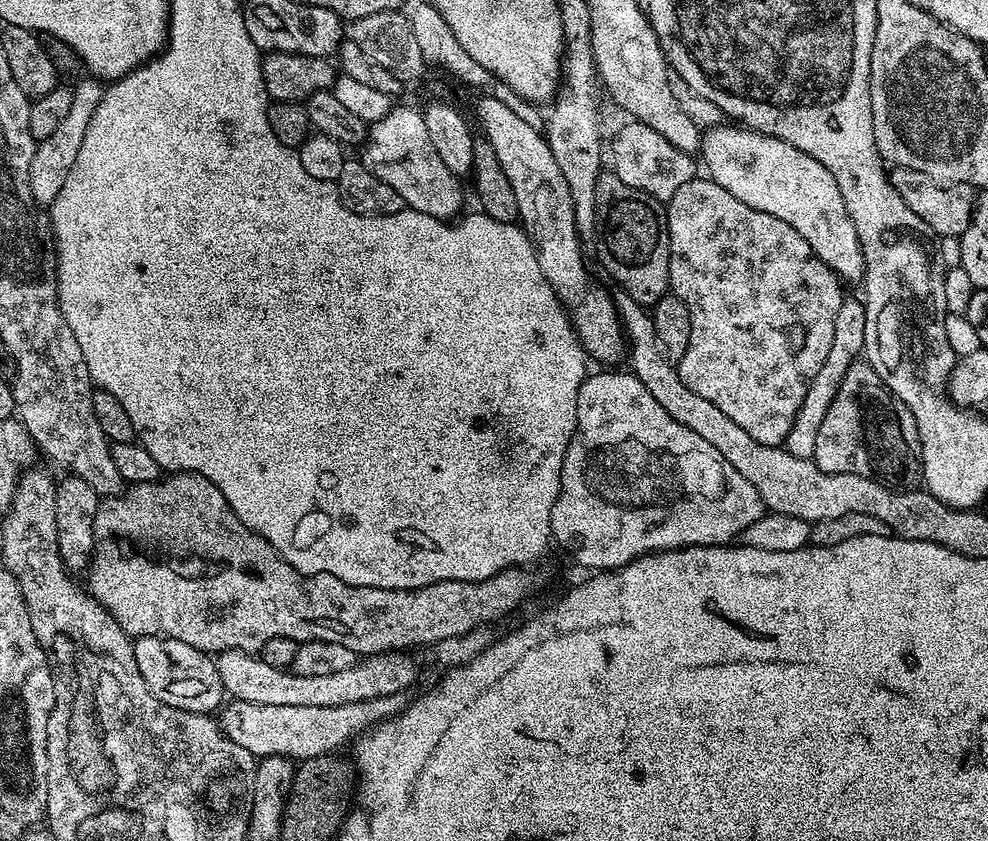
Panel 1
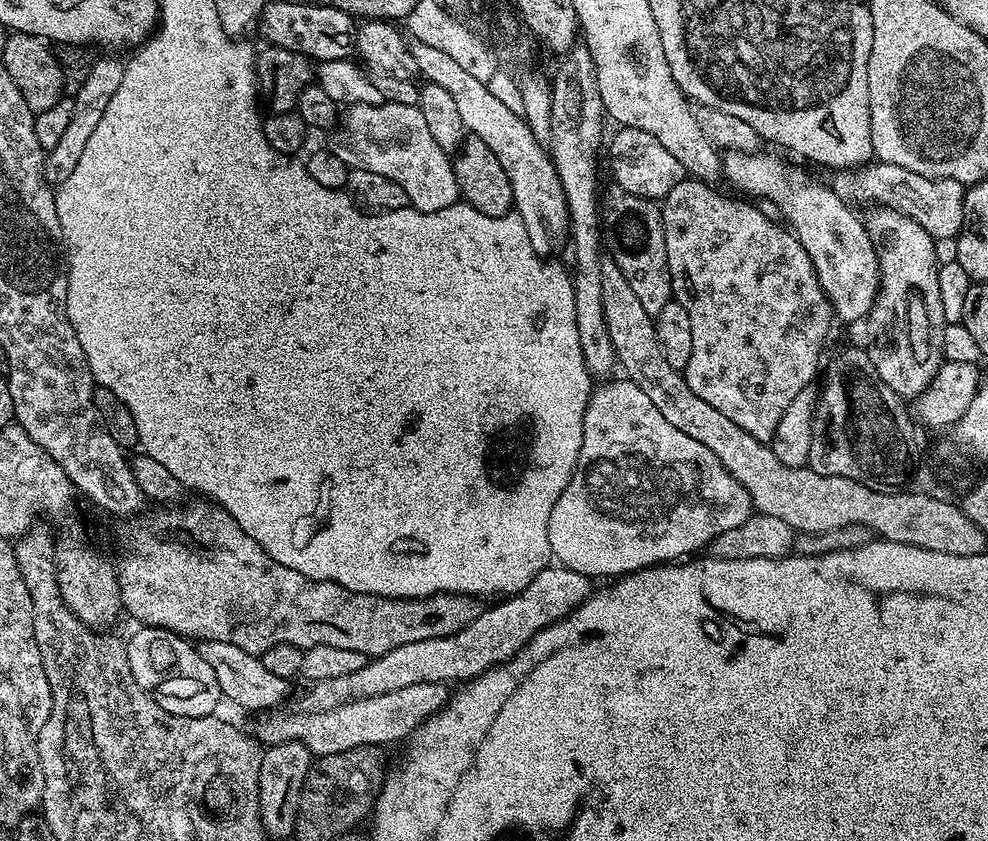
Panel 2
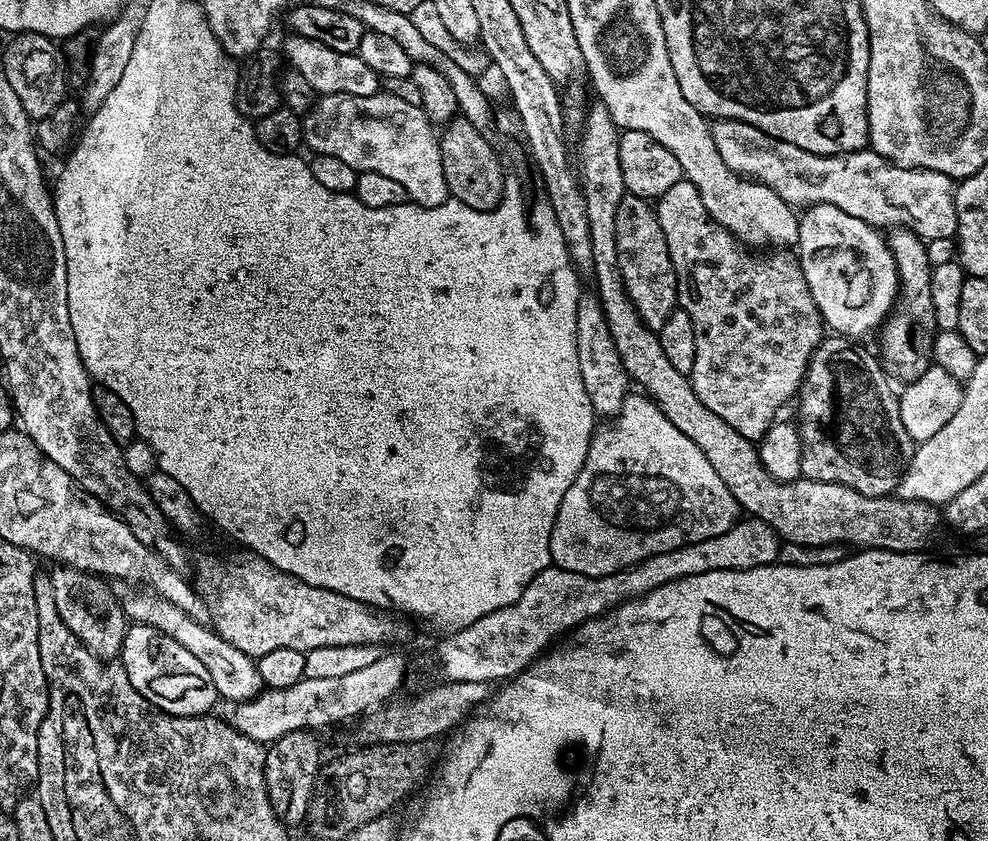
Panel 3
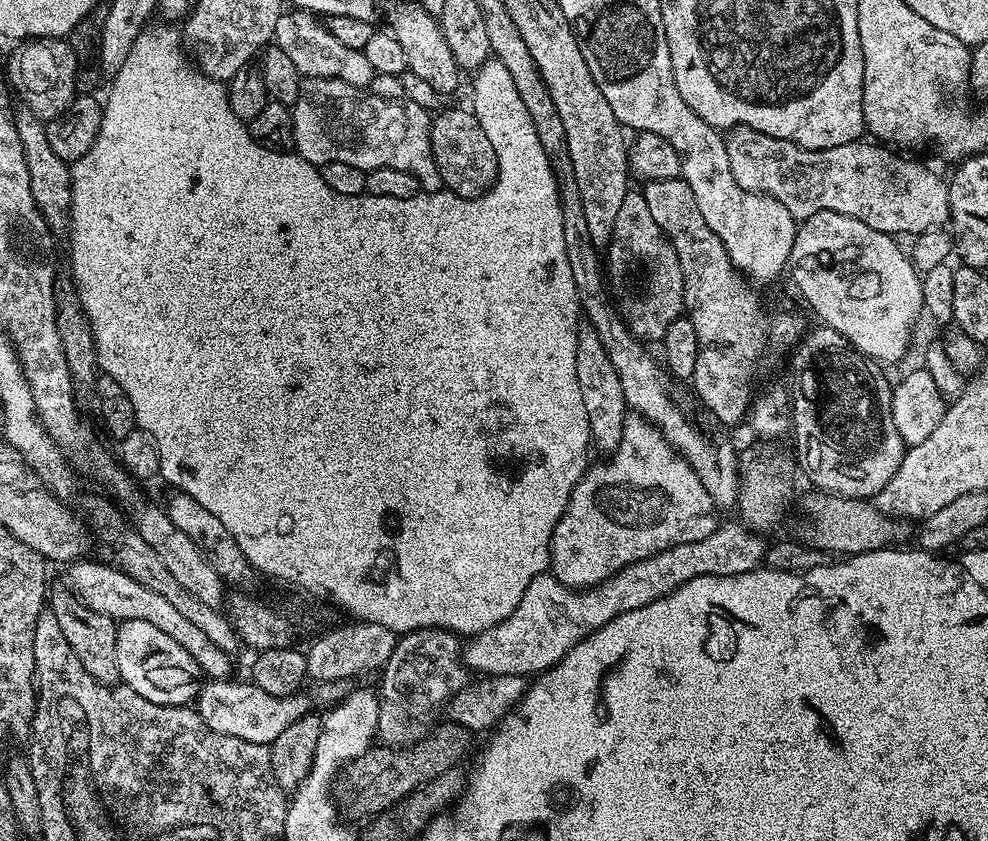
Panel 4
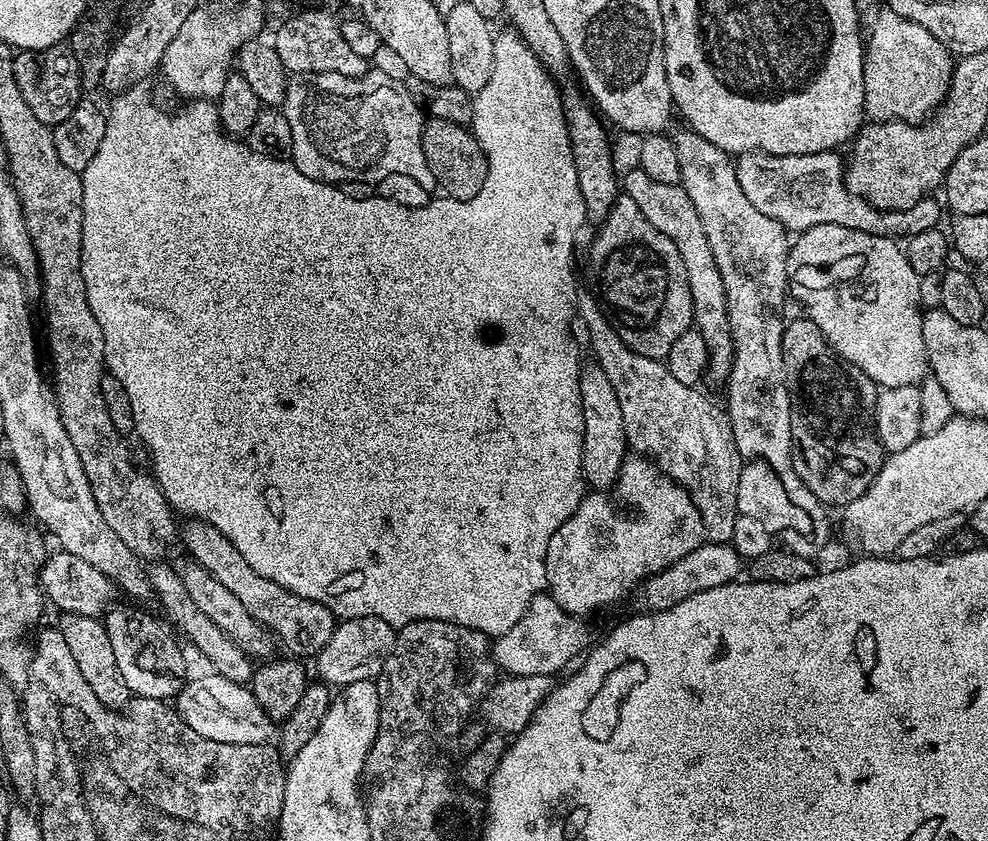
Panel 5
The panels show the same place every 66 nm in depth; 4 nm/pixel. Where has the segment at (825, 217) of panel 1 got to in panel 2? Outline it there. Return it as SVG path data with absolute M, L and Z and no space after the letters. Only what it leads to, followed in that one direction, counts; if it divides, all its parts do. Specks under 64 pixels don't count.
M725 151L722 156L722 176L729 180L736 188L749 192L752 196L761 196L769 200L790 225L791 231L796 233L802 242L806 254L810 256L810 262L818 274L818 282L826 294L826 298L832 304L832 311L837 317L844 320L863 321L876 301L876 293L880 290L880 267L874 246L870 243L868 232L864 228L864 220L856 217L851 207L827 183L819 184L808 176L800 176L792 172L776 156L767 156L767 151L759 152L730 152Z

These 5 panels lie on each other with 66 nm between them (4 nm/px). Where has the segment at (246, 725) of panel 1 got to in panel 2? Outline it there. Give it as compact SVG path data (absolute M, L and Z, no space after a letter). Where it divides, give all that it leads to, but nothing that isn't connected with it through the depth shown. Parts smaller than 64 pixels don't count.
M420 682L404 686L387 694L371 698L351 700L342 706L326 711L299 710L289 716L268 714L257 726L254 736L261 745L282 742L302 742L315 757L336 754L360 746L385 746L390 742L403 741L434 713L447 705L449 687L440 683Z

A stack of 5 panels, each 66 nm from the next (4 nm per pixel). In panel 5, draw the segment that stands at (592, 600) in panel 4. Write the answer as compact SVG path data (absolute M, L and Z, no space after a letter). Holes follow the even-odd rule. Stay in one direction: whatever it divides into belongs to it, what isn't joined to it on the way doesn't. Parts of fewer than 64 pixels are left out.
M702 543L694 550L690 550L690 554L678 558L669 568L664 568L649 576L635 589L634 597L636 596L636 604L640 607L637 609L644 614L661 612L670 606L678 606L678 602L690 598L690 594L696 594L714 586L731 584L741 575L741 573L739 574L740 564L742 564L742 557L735 551L731 543ZM550 594L533 598L528 612L506 634L491 641L492 659L501 673L508 676L548 675L555 677L576 655L593 643L592 632L579 616L571 616Z

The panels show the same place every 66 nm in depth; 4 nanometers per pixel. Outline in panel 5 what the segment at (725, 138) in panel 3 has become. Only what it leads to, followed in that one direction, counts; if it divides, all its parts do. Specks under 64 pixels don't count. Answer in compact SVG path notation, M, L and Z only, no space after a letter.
M821 150L818 154L786 154L779 156L776 153L754 151L745 152L735 161L736 173L738 174L738 186L742 186L742 194L750 198L750 203L766 214L777 220L785 230L792 234L805 232L807 228L813 228L819 224L837 224L854 230L869 232L875 236L886 236L889 238L900 238L903 232L909 237L920 231L930 230L937 227L941 222L942 208L925 198L916 203L912 208L904 212L881 211L876 205L865 200L863 196L851 192L844 185L844 173L846 171L845 161L840 160L841 153L836 150Z

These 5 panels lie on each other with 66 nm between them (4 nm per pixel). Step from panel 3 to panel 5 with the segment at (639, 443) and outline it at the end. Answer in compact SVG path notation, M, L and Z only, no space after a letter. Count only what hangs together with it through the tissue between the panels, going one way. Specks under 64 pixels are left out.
M632 454L624 461L616 483L607 490L592 490L581 500L578 510L554 530L550 546L546 546L547 591L571 616L588 618L600 604L616 600L644 583L649 576L669 568L678 558L690 554L705 543L706 533L700 510L692 496L680 484L661 472L651 460Z

